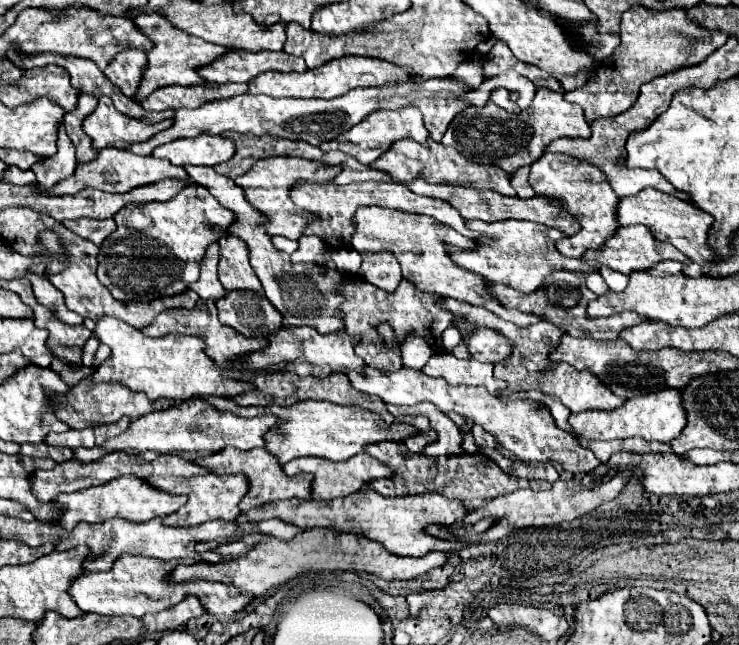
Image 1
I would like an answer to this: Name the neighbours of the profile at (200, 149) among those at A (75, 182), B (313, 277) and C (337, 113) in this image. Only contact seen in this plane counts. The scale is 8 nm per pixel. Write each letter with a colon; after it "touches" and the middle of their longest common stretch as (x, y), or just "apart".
A: touches (168, 160)
B: touches (197, 164)
C: touches (185, 138)

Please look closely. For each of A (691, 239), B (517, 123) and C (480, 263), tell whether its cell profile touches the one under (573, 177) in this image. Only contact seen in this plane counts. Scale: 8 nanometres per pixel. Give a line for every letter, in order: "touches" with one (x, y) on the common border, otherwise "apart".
A: touches (615, 213)
B: touches (538, 158)
C: touches (562, 252)

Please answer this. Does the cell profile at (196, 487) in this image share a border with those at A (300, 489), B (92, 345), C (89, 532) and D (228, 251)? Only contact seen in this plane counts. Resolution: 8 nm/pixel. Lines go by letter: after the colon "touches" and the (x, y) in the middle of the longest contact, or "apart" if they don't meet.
A: touches (235, 473)
B: apart
C: touches (195, 525)
D: apart

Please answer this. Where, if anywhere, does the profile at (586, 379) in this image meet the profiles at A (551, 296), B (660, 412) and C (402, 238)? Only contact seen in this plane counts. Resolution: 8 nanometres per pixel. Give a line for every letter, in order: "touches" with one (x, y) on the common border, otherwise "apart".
A: touches (554, 324)
B: touches (598, 409)
C: touches (491, 312)

